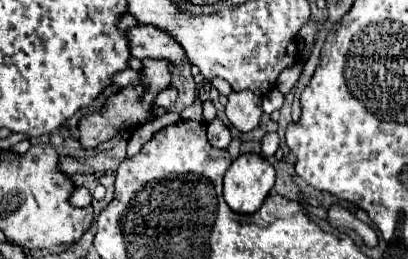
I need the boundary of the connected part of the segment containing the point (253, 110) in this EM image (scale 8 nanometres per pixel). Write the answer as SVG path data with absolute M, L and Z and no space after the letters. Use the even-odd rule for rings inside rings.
M252 91L230 93L226 103L226 117L238 131L252 131L262 117L262 99Z

